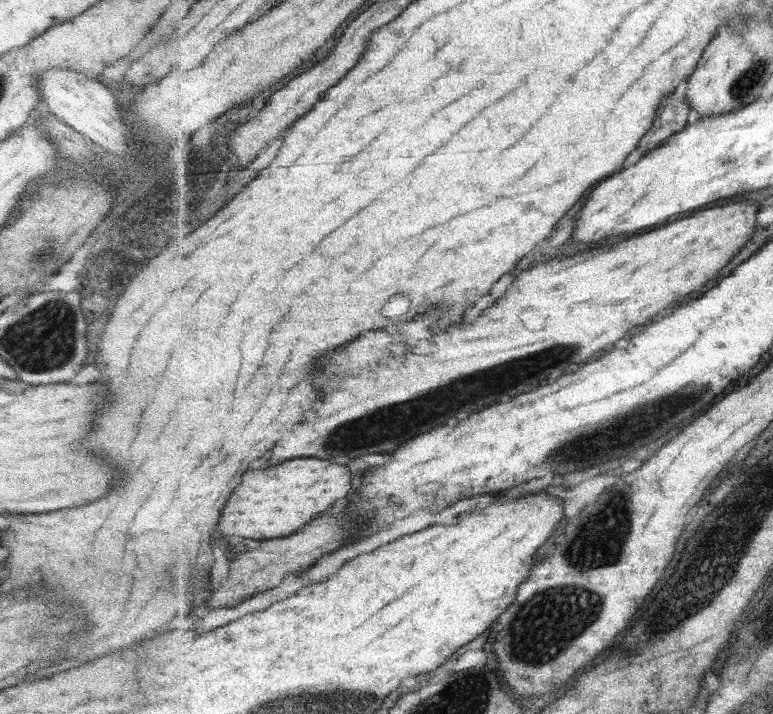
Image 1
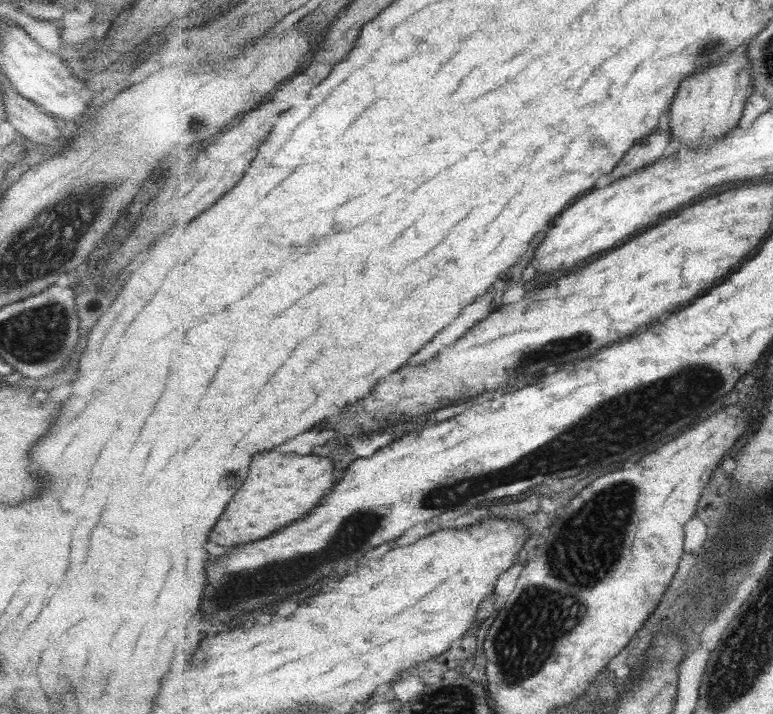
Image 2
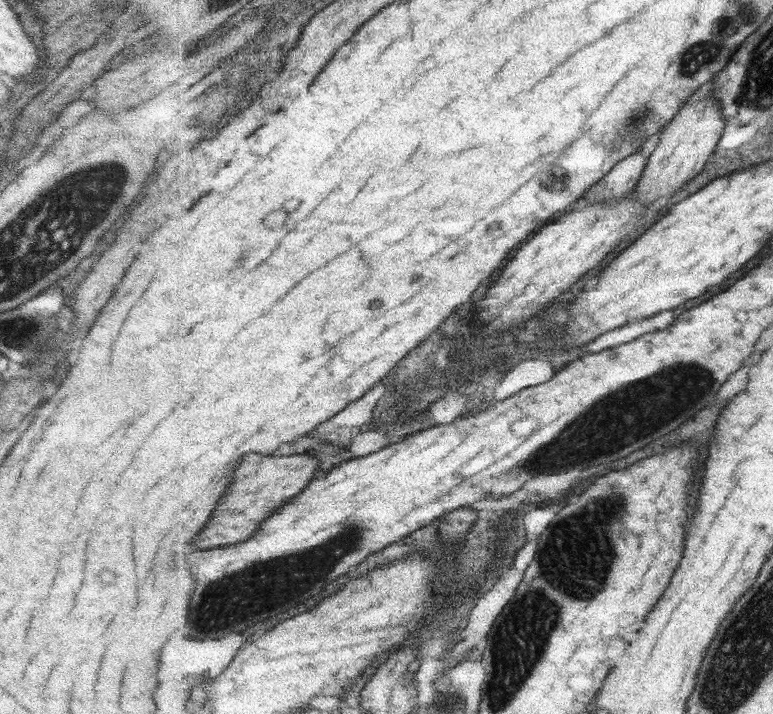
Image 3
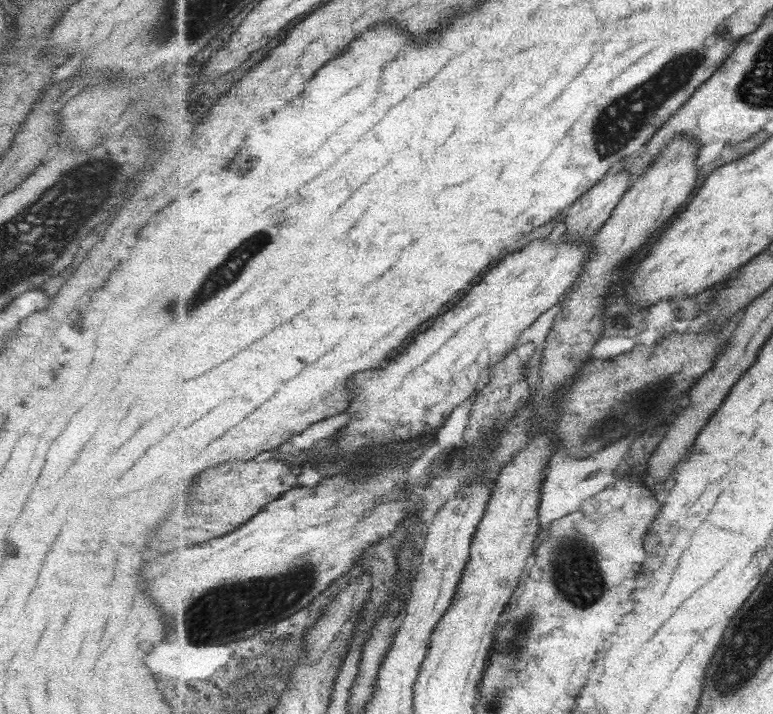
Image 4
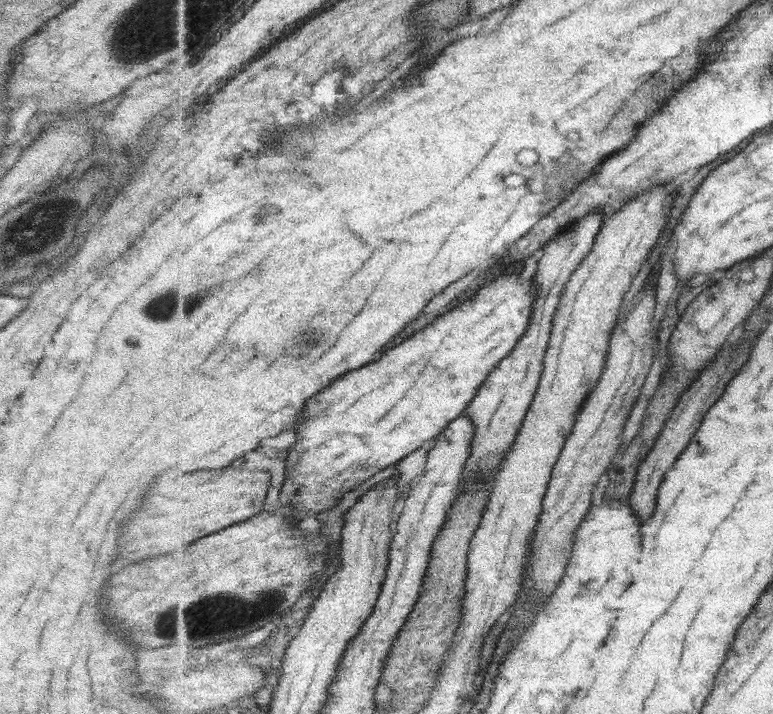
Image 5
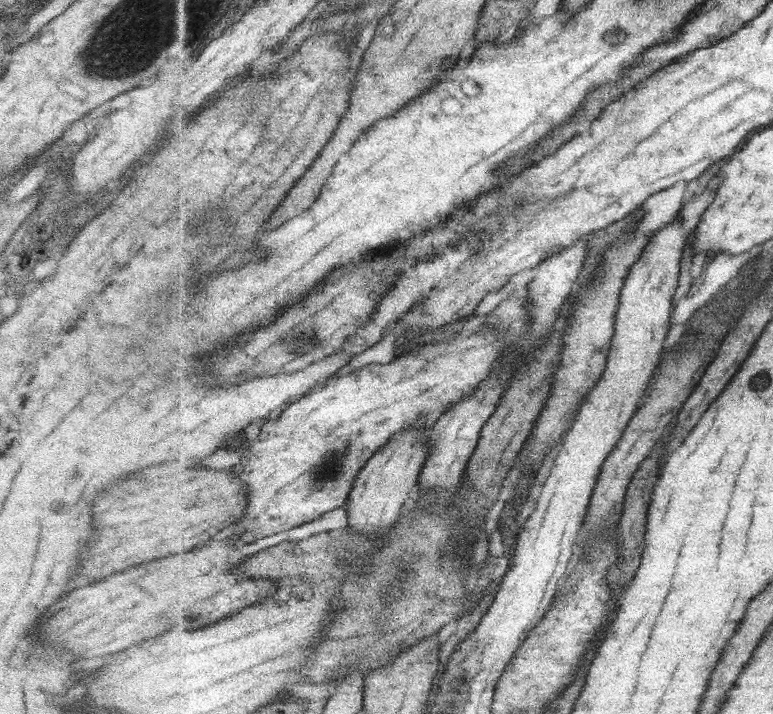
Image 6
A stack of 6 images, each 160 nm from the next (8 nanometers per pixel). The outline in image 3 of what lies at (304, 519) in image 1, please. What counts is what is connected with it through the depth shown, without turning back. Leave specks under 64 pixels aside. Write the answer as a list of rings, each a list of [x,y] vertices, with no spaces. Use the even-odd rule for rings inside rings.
[[[245,454],[235,466],[233,480],[223,494],[217,510],[213,512],[209,524],[201,530],[201,534],[195,538],[191,546],[207,550],[217,546],[234,545],[251,538],[262,526],[262,522],[269,518],[278,508],[292,501],[313,479],[319,478],[318,474],[326,472],[319,470],[319,460],[309,454],[293,454],[283,456],[273,454],[263,456],[261,454]],[[263,486],[263,488],[261,488]],[[271,486],[271,488],[269,488]]]

